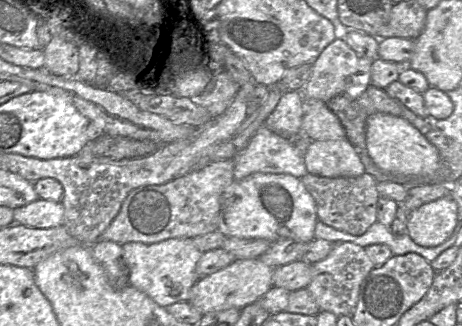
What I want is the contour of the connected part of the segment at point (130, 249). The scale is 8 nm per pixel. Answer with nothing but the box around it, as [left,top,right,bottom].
[122,238,203,308]

